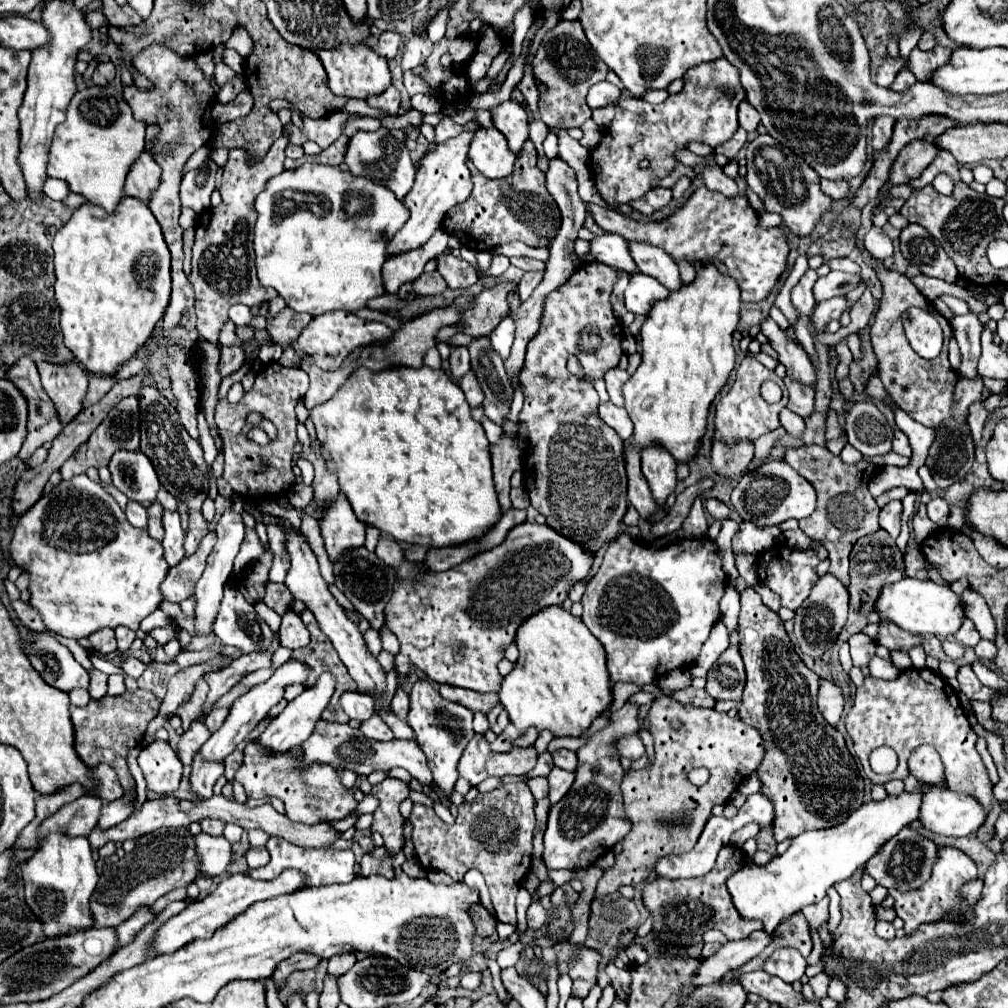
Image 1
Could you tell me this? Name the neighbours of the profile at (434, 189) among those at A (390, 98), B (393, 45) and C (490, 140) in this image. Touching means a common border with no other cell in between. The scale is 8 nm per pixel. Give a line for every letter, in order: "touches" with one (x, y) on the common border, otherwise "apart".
A: apart
B: apart
C: touches (469, 146)

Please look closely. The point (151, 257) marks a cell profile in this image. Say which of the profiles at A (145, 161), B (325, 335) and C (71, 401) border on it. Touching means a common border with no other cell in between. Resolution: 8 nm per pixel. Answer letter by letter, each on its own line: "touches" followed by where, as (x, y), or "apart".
A: touches (137, 199)
B: apart
C: touches (82, 367)

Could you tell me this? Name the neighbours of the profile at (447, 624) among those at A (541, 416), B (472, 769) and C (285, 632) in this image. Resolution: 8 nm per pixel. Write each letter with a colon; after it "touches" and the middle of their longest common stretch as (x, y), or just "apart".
A: touches (569, 537)
B: apart
C: apart

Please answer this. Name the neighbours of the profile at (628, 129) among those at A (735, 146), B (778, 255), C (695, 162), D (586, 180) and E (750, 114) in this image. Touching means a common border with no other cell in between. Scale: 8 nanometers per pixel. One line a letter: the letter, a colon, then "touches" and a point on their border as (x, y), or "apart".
A: touches (728, 139)
B: touches (611, 207)
C: touches (674, 154)
D: touches (593, 179)
E: touches (737, 112)

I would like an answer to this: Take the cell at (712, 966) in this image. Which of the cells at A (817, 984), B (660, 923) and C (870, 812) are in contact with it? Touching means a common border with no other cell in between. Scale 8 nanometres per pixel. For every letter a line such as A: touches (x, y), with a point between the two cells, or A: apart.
A: apart
B: touches (746, 937)
C: touches (767, 930)

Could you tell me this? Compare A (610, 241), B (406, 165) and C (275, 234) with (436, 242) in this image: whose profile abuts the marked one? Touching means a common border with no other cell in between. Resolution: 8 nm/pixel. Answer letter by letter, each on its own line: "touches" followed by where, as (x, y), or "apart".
A: apart
B: apart
C: touches (382, 275)

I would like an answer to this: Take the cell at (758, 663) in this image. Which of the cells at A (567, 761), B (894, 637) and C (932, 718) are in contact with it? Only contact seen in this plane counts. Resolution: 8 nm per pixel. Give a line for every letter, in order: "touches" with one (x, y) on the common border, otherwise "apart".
A: apart
B: apart
C: touches (858, 764)

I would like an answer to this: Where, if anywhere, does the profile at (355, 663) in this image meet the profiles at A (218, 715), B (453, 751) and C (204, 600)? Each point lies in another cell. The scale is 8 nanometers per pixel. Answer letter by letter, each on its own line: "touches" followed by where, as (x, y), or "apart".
A: apart
B: touches (411, 729)
C: apart

